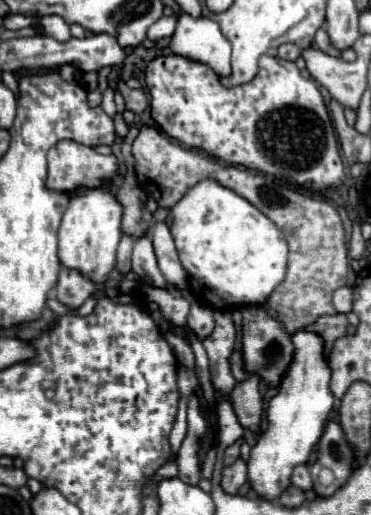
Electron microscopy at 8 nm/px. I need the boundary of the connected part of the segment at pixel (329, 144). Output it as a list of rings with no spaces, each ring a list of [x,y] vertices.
[[[177,54],[157,56],[147,66],[147,88],[151,94],[151,118],[165,134],[189,148],[199,148],[227,164],[239,164],[263,174],[273,174],[309,190],[333,188],[345,180],[333,122],[323,96],[317,82],[313,78],[303,78],[295,62],[285,62],[265,54],[259,58],[259,72],[251,82],[227,88],[221,86],[215,70],[201,62],[193,62]]]

